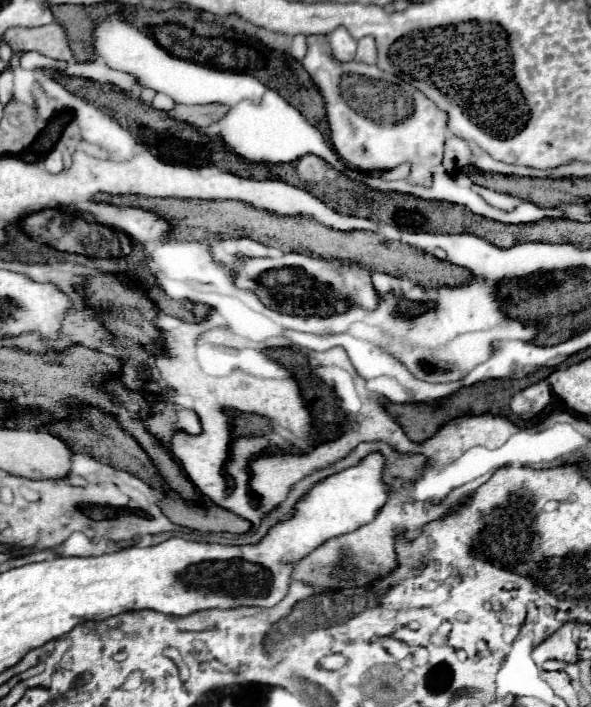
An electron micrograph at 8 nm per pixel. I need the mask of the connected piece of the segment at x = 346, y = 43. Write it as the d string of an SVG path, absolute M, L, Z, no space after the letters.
M344 27L334 29L328 35L328 41L330 41L330 47L332 47L332 55L338 61L354 61L354 55L356 55L356 39Z

